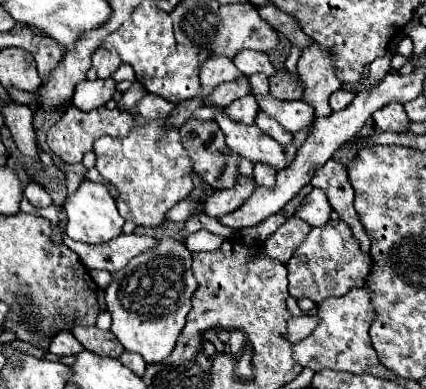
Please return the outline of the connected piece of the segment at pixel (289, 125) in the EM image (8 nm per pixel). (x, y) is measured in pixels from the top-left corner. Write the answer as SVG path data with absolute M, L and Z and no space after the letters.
M270 93L256 95L256 101L266 115L276 119L290 133L296 133L312 123L314 109L310 109L306 101L278 101L276 97L270 97Z

